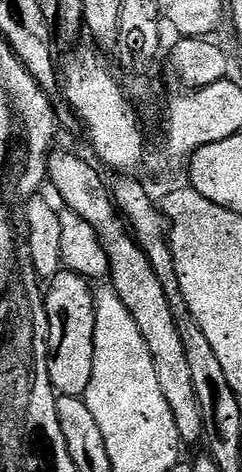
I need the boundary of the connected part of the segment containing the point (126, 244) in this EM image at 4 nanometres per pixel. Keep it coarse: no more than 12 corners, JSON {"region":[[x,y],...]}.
{"region":[[75,153],[47,181],[99,236],[184,444],[204,438],[180,325],[100,172]]}

